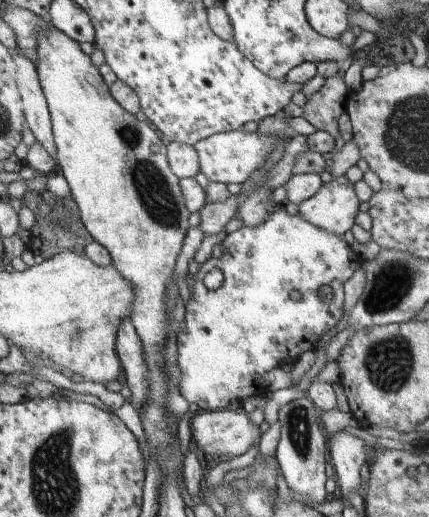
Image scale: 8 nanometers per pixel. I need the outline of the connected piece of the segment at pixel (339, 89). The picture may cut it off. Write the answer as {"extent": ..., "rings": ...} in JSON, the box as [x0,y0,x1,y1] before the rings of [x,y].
{"extent":[303,73,347,139],"rings":[[[336,73],[327,78],[315,94],[310,95],[303,107],[303,117],[317,131],[328,131],[335,139],[340,135],[338,117],[345,112],[347,99],[345,80]]]}

